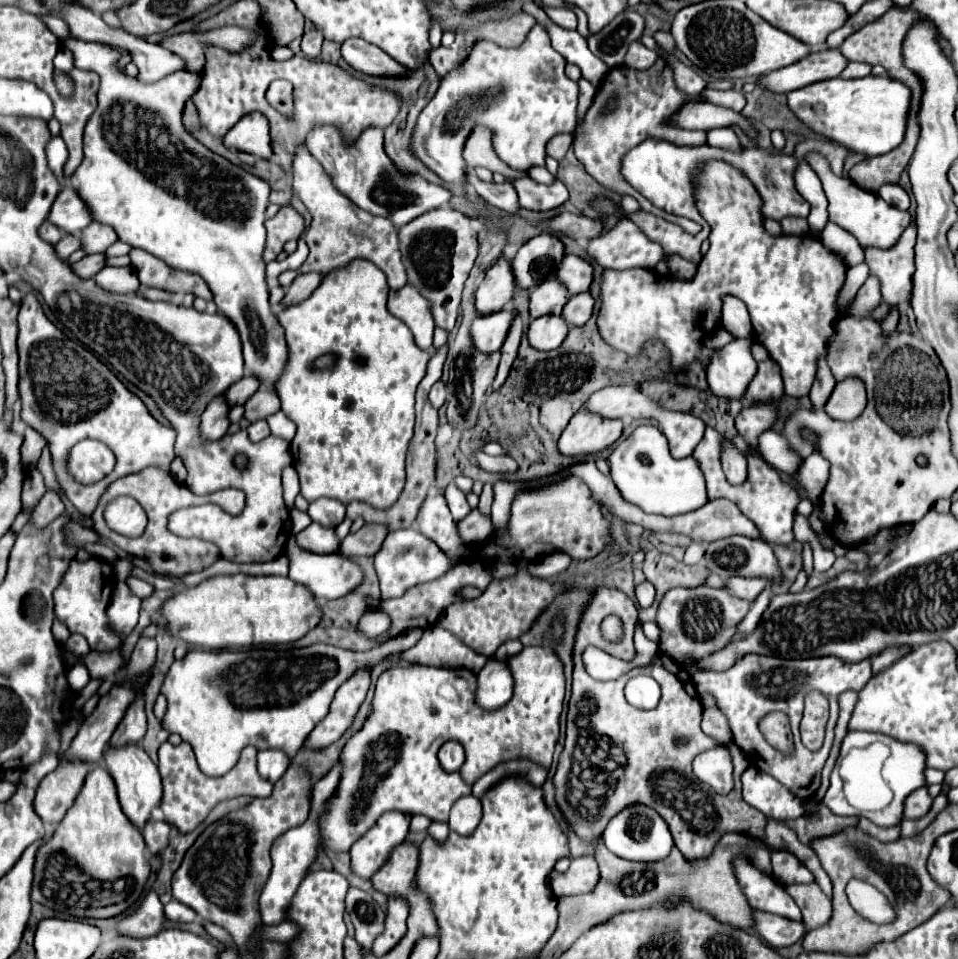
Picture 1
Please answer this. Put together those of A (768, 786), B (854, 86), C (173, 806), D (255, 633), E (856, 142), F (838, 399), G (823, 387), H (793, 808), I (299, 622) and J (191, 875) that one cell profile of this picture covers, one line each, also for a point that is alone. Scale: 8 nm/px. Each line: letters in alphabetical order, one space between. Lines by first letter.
A H
B E
C
D I
F
G
J

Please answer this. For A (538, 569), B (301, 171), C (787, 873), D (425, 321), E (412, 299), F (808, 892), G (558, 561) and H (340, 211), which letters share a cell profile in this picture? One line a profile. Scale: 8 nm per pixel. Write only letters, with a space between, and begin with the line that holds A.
A G
B H
C
D E
F

